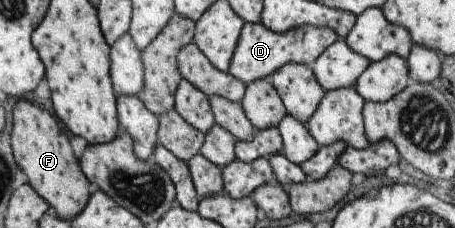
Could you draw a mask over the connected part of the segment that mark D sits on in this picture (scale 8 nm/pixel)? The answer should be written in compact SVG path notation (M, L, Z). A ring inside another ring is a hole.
M260 22L245 23L230 63L229 73L247 86L254 81L270 77L288 63L311 66L332 43L339 40L336 31L332 31L330 27L302 25L286 33L272 33Z

